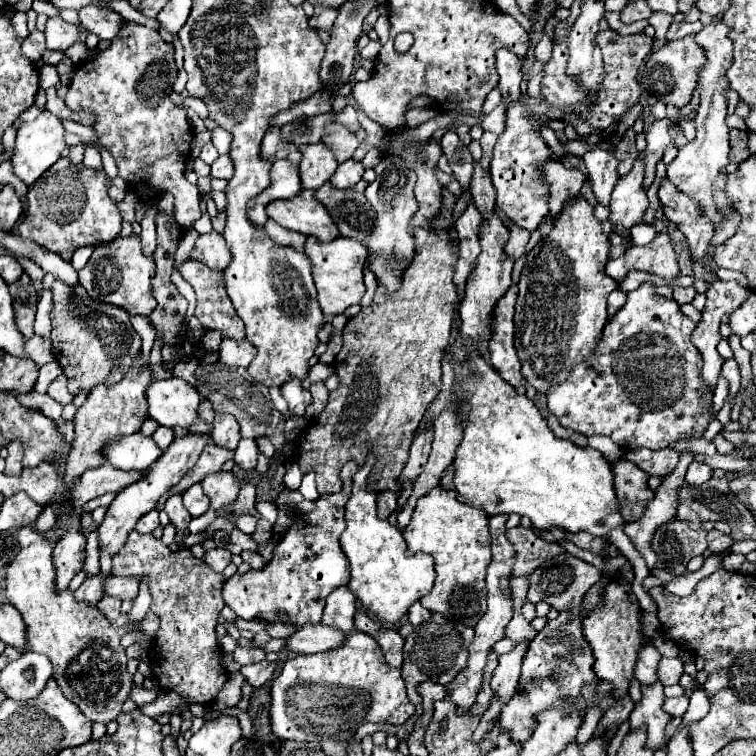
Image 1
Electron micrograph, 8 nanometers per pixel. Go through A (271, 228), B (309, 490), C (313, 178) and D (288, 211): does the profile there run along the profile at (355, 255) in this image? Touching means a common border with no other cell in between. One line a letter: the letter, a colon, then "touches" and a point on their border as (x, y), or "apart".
A: touches (305, 243)
B: apart
C: apart
D: touches (322, 241)

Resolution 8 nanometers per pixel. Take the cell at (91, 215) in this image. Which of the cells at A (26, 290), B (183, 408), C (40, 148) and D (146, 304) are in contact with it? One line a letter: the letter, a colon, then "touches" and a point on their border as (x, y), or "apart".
A: apart
B: apart
C: touches (45, 171)
D: touches (107, 242)

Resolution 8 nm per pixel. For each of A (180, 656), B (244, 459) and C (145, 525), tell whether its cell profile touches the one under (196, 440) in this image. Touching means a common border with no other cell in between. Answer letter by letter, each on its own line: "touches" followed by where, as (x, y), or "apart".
A: touches (124, 544)
B: apart
C: touches (142, 516)

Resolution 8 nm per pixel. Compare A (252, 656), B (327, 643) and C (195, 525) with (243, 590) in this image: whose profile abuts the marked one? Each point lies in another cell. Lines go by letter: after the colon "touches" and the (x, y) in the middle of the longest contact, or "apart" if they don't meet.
A: apart
B: touches (308, 624)
C: apart

